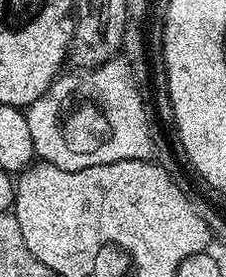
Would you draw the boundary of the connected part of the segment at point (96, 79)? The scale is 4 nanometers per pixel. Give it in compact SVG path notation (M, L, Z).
M115 57L98 67L73 73L55 79L41 97L25 108L35 156L65 171L129 159L150 159L154 143L150 140L150 123L142 104L144 97L138 92L134 72L126 60Z

